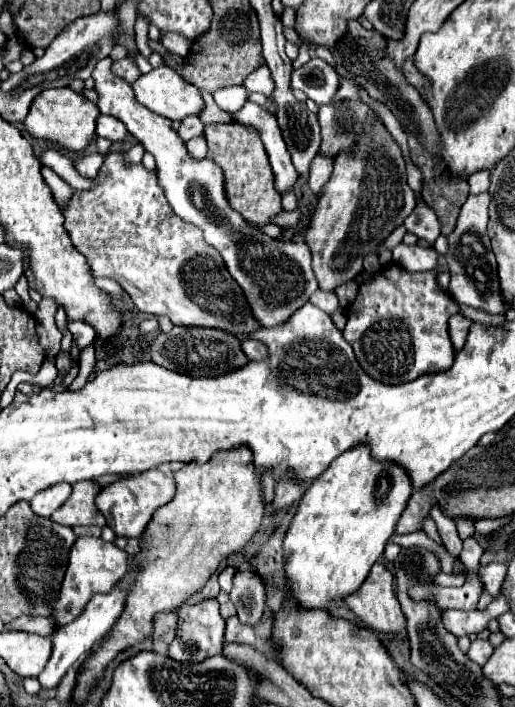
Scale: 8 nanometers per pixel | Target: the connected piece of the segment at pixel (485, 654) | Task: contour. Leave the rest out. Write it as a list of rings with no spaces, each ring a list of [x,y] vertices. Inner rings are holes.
[[[475,639],[475,641],[471,643],[469,651],[467,651],[467,657],[469,657],[471,661],[475,661],[477,665],[485,665],[485,663],[487,663],[487,659],[491,657],[491,653],[493,653],[493,647],[491,647],[491,643],[489,643],[489,641]]]

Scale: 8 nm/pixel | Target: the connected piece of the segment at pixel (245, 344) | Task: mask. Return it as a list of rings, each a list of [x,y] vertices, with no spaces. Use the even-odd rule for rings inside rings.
[[[243,339],[241,347],[245,349],[245,355],[249,355],[249,359],[263,359],[267,355],[267,347],[255,339]]]

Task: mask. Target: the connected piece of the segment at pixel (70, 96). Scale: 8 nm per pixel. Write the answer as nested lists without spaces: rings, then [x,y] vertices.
[[[69,87],[45,89],[31,103],[29,115],[25,119],[25,127],[31,133],[31,137],[51,141],[51,143],[59,145],[61,149],[77,153],[77,151],[83,151],[95,139],[95,123],[97,123],[99,115],[101,113],[95,103],[87,101],[83,95],[75,93]]]

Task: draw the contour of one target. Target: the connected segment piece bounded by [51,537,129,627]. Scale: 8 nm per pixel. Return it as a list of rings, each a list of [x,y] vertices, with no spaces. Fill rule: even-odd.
[[[79,537],[75,541],[75,545],[71,547],[71,555],[69,555],[69,567],[65,573],[65,579],[61,583],[61,591],[57,601],[53,601],[53,611],[51,617],[57,619],[55,627],[63,627],[67,623],[71,623],[77,613],[81,613],[91,595],[93,593],[109,593],[115,583],[127,573],[127,559],[129,555],[125,551],[121,551],[115,543],[107,543],[103,539],[95,539],[95,537]]]

